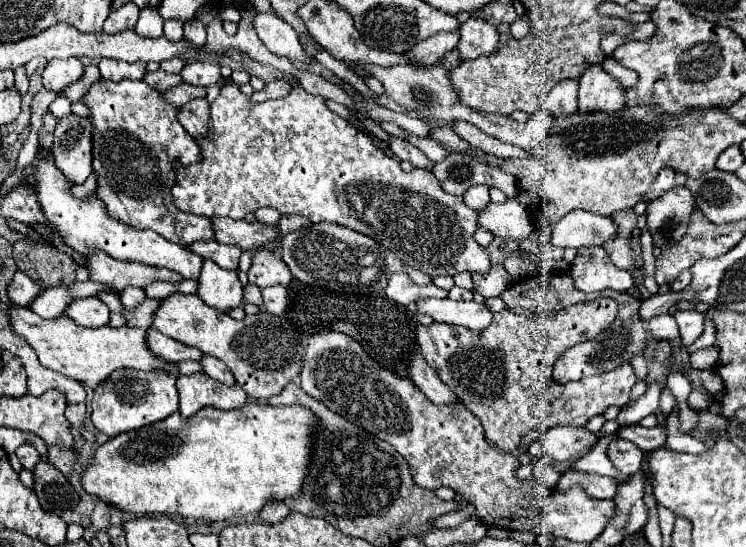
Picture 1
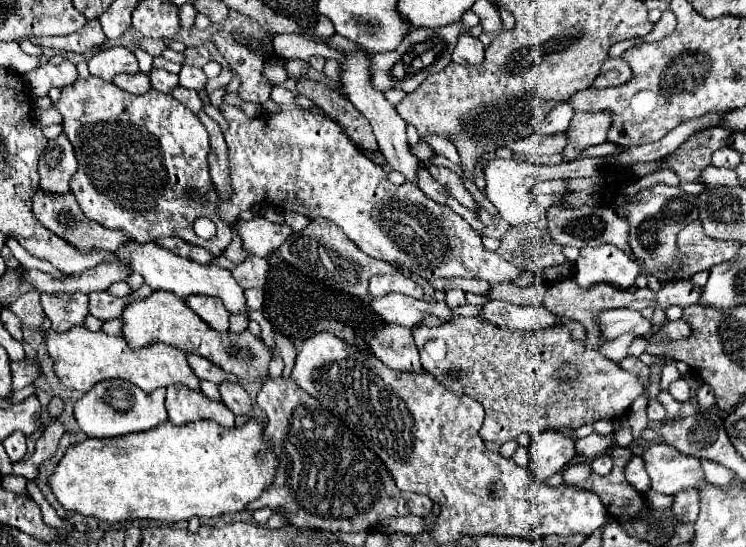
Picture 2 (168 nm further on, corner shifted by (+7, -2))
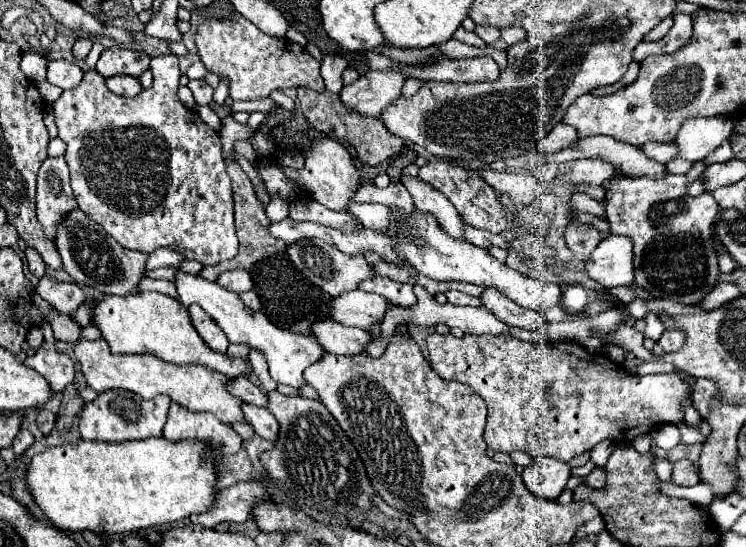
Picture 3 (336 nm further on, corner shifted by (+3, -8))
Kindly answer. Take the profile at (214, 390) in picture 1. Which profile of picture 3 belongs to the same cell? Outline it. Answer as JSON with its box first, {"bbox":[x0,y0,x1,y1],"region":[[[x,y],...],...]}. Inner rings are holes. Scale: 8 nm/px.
{"bbox":[163,402,241,458],"region":[[[171,402],[169,418],[163,426],[163,438],[169,442],[199,440],[215,450],[207,458],[217,458],[223,454],[235,454],[241,450],[241,436],[227,424],[221,424],[213,414],[191,412]]]}

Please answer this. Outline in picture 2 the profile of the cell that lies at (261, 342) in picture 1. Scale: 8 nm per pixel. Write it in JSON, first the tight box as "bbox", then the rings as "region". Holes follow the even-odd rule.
{"bbox":[121,290,273,382],"region":[[[157,290],[149,298],[129,304],[123,310],[121,320],[125,324],[123,338],[127,338],[129,346],[133,348],[141,348],[153,340],[159,340],[183,352],[191,352],[207,358],[221,370],[235,374],[241,382],[263,382],[269,378],[269,362],[273,354],[271,348],[263,342],[263,338],[253,336],[249,330],[243,330],[241,334],[233,334],[229,330],[217,332],[205,320],[197,318],[197,314],[189,310],[185,300],[177,298],[175,294],[169,294],[167,290]]]}

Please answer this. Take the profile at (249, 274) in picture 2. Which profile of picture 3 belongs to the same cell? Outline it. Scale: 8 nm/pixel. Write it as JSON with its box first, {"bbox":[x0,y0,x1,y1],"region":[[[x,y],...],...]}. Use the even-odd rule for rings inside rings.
{"bbox":[217,270,253,292],"region":[[[231,270],[231,272],[223,272],[219,278],[217,278],[217,284],[225,290],[231,290],[231,292],[247,292],[253,288],[253,280],[251,280],[251,274],[247,270]]]}

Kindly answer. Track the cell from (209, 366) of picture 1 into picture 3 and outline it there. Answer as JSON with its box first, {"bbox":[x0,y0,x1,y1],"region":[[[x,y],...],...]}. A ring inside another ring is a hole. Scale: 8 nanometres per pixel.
{"bbox":[243,404,279,442],"region":[[[243,404],[243,412],[245,412],[245,418],[249,420],[249,424],[253,426],[253,430],[255,430],[261,438],[265,438],[265,440],[269,440],[269,442],[275,442],[275,440],[277,440],[279,422],[273,418],[273,414],[271,414],[267,408]]]}

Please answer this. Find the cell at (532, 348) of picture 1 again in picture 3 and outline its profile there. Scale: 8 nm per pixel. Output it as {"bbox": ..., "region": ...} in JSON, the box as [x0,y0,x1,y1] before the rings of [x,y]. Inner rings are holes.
{"bbox":[427,334,691,462],"region":[[[431,334],[427,338],[427,348],[429,348],[429,356],[431,356],[431,368],[443,380],[461,382],[461,384],[473,388],[485,400],[485,404],[489,408],[487,426],[485,426],[485,434],[483,434],[487,446],[493,448],[495,452],[507,452],[507,454],[513,452],[513,450],[523,450],[523,452],[527,452],[535,460],[543,458],[543,456],[549,456],[549,458],[557,458],[557,460],[565,460],[567,462],[567,460],[571,460],[571,458],[575,458],[575,456],[579,456],[583,452],[589,452],[601,440],[633,442],[637,436],[649,434],[655,426],[661,426],[661,424],[681,424],[685,420],[685,406],[687,406],[689,394],[691,394],[689,382],[679,372],[673,372],[673,374],[653,374],[653,376],[635,376],[635,374],[625,372],[623,366],[619,366],[617,362],[611,362],[607,356],[603,360],[601,356],[591,354],[589,350],[579,346],[577,342],[547,342],[545,346],[537,346],[537,344],[527,344],[523,340],[511,338],[507,334],[465,334],[461,338],[453,336],[453,334],[447,334],[447,336]]]}

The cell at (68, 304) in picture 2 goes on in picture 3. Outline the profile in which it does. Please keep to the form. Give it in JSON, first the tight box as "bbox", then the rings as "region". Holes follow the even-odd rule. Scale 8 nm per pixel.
{"bbox":[37,276,85,314],"region":[[[43,276],[37,284],[37,294],[47,300],[61,314],[71,314],[85,302],[85,292],[75,282],[59,282],[55,278]]]}

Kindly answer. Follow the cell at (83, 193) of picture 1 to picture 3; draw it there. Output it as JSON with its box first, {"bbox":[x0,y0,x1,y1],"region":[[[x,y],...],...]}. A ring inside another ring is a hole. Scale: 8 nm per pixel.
{"bbox":[57,208,147,296],"region":[[[79,208],[73,210],[61,222],[61,228],[57,228],[57,248],[63,260],[63,268],[69,272],[69,276],[77,280],[77,284],[97,294],[115,294],[115,296],[135,294],[141,278],[145,278],[147,254],[123,248]]]}

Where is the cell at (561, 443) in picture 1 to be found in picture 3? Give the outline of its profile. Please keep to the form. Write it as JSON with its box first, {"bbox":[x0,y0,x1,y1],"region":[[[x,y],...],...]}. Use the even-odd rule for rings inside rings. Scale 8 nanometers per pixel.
{"bbox":[521,458,571,502],"region":[[[541,458],[531,462],[523,470],[521,480],[531,494],[551,502],[557,500],[559,494],[565,490],[569,476],[571,476],[571,466],[567,462],[555,458]]]}

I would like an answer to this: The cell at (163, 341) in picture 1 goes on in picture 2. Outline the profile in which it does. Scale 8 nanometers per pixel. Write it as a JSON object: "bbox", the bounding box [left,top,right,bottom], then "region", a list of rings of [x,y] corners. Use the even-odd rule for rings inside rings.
{"bbox":[187,354,237,384],"region":[[[187,354],[187,362],[189,366],[195,370],[195,374],[203,380],[209,380],[213,384],[219,384],[221,380],[237,380],[233,378],[233,374],[225,374],[221,368],[217,368],[215,364],[211,364],[209,360],[203,360],[203,356],[195,356],[195,354]]]}

